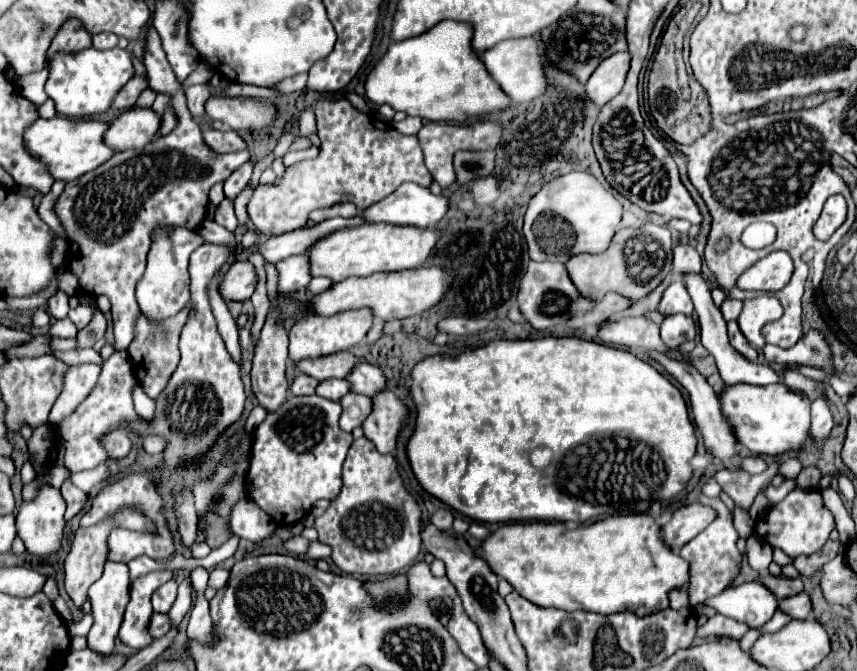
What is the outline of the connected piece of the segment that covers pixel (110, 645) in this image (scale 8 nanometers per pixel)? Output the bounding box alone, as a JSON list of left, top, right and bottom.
[88,562,130,654]

